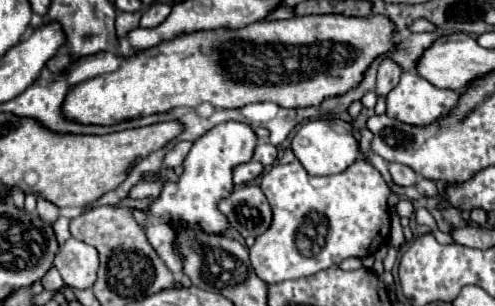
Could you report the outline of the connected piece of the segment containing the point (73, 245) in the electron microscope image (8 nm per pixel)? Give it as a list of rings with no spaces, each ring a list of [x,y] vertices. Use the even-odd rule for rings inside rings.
[[[67,239],[55,257],[55,267],[61,273],[65,285],[89,289],[97,279],[97,251],[83,241]]]

